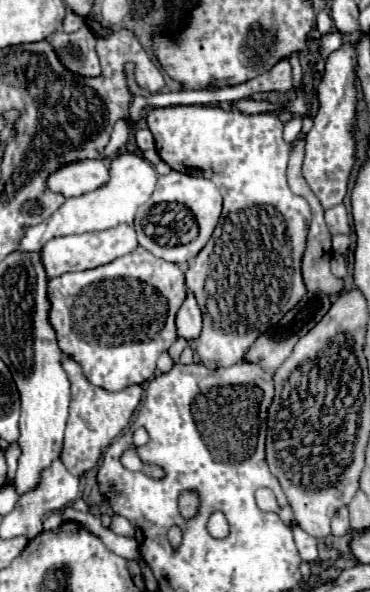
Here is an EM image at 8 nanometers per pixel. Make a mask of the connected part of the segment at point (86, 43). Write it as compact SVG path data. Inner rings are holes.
M82 27L76 33L64 33L56 31L50 39L60 63L76 75L82 77L98 77L100 75L100 63L96 55L96 35L90 31L90 27Z

